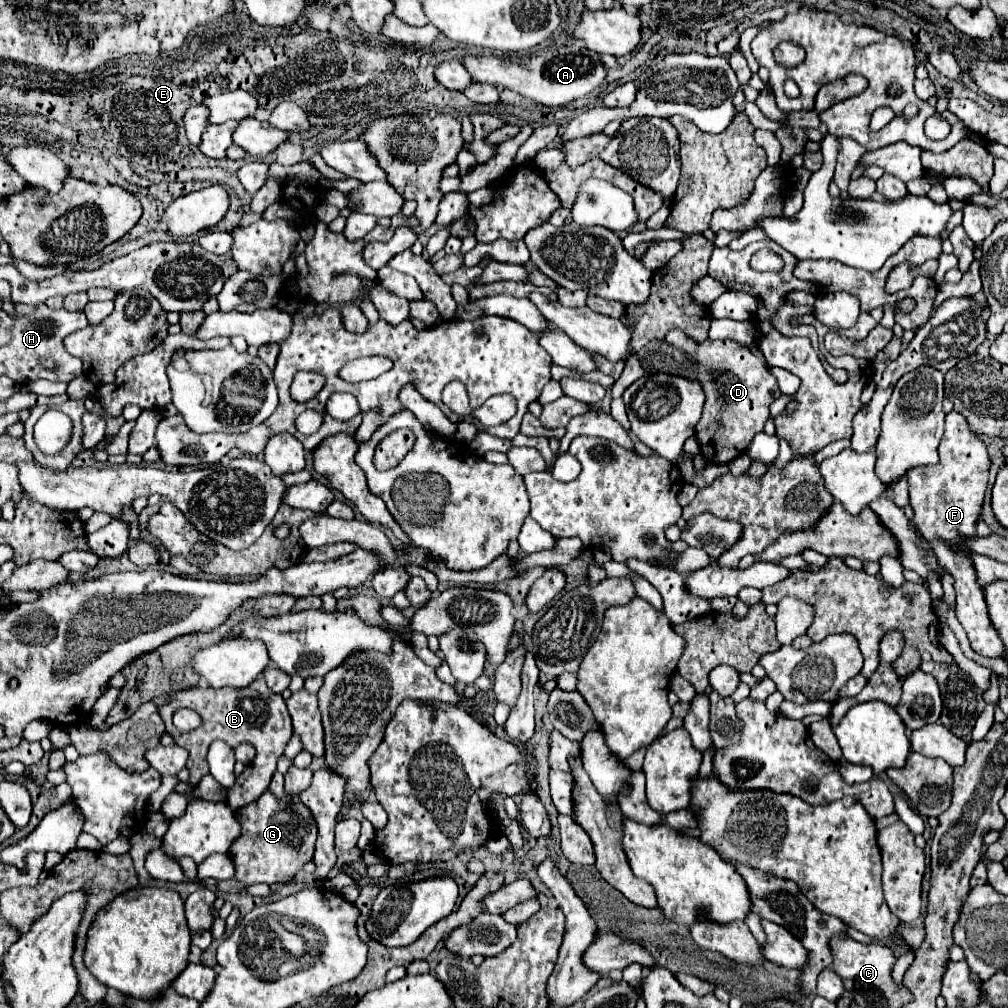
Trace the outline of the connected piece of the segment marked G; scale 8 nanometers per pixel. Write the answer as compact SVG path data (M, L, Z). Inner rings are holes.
M267 790L259 800L239 808L235 818L241 824L241 836L233 842L229 856L235 864L235 880L239 880L243 888L259 882L269 886L291 882L295 874L301 872L303 866L313 858L317 826L301 800L293 800L293 806L287 806Z

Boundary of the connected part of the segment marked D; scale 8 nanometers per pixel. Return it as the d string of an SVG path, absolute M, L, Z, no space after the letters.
M671 330L663 340L651 340L637 354L633 354L625 362L621 378L611 386L612 397L621 397L625 388L635 380L659 372L683 376L703 386L707 400L695 436L701 442L701 456L711 464L729 464L741 456L755 434L763 432L763 426L771 416L771 402L781 398L777 380L767 370L765 360L757 358L749 348L733 340L695 342L681 330Z

